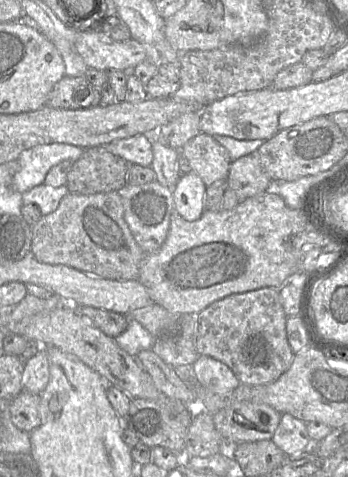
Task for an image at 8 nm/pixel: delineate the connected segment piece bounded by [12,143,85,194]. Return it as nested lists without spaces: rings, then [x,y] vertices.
[[[65,143],[42,144],[24,150],[17,158],[18,170],[12,180],[13,190],[23,194],[24,192],[43,184],[47,173],[52,167],[58,165],[62,161],[75,162],[82,156],[84,151],[85,149],[79,146]]]

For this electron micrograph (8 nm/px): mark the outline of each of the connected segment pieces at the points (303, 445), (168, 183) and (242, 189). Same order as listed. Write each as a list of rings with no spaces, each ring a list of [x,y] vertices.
[[[282,414],[271,440],[287,457],[304,453],[313,443],[308,435],[306,424],[291,414]]]
[[[151,137],[153,146],[153,161],[151,168],[155,172],[155,180],[162,186],[173,188],[179,177],[177,162],[180,150],[161,144],[155,137]]]
[[[257,150],[232,161],[226,181],[235,192],[238,202],[266,192],[271,183],[261,165]]]

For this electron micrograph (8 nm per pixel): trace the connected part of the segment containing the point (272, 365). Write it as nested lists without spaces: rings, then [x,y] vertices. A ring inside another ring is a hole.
[[[266,287],[232,294],[213,302],[198,313],[196,351],[198,356],[208,356],[227,365],[243,385],[271,384],[290,368],[295,356],[287,340],[287,318],[280,301],[279,289]]]

